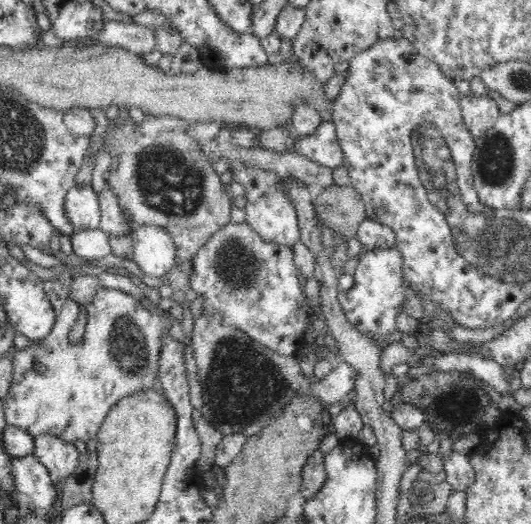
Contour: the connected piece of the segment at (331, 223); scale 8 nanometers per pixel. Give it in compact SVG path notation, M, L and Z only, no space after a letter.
M334 184L316 198L315 213L322 233L336 240L350 240L357 234L359 224L368 215L360 193L352 185Z

